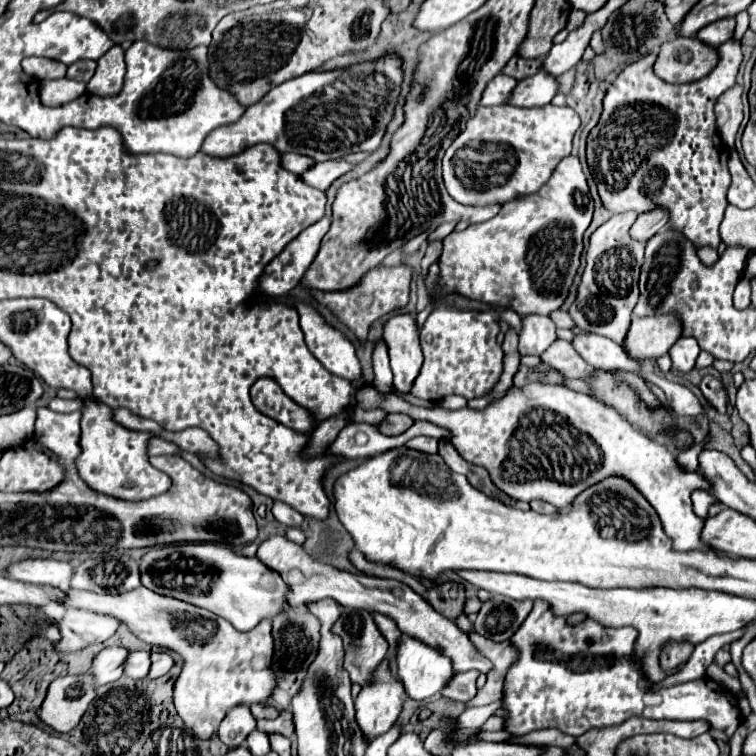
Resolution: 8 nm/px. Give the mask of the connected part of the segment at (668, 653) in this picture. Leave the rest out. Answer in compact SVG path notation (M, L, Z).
M680 643L680 645L666 645L666 649L662 651L662 657L660 657L660 667L664 671L672 671L676 669L678 665L686 663L692 655L694 647L692 645L686 645L686 643Z

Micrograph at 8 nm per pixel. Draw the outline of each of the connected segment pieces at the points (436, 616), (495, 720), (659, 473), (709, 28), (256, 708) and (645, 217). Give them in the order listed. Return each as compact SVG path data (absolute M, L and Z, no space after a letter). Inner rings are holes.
M272 535L270 539L262 541L256 557L264 561L264 565L268 565L270 569L278 569L278 573L282 573L282 579L286 581L290 589L290 595L286 597L288 605L304 605L310 601L320 601L320 599L330 597L344 607L380 611L398 623L398 629L402 631L402 635L418 637L420 641L426 641L426 645L440 649L446 657L452 657L454 671L458 673L470 671L470 669L478 669L480 673L490 671L490 661L476 649L470 637L466 637L468 633L460 631L454 621L442 617L422 595L418 595L406 583L400 583L396 579L356 575L350 571L336 569L332 565L318 563L300 545L296 545L294 541L288 541L284 535Z
M492 715L478 731L476 731L476 735L472 737L472 741L478 741L478 735L482 733L482 731L500 731L500 729L504 729L504 725L506 725L506 721L504 721L504 717L498 717L498 715Z
M534 381L524 387L510 387L504 397L494 399L482 411L472 411L468 407L458 411L414 407L398 395L380 394L368 385L363 385L361 391L358 386L356 400L357 405L365 410L404 411L414 419L424 419L450 429L458 453L462 453L466 461L484 467L494 485L514 499L544 499L556 507L566 507L578 493L582 493L582 489L602 481L602 477L608 477L610 473L630 477L660 515L664 533L672 539L674 551L710 551L700 537L704 519L694 513L690 501L690 493L696 487L710 489L706 479L698 471L682 471L674 453L660 445L660 441L648 439L622 415L590 395L572 391L564 385Z
M720 19L720 21L710 23L710 25L706 25L704 29L700 29L696 37L698 37L702 43L710 45L710 47L718 47L718 45L726 43L726 41L732 37L734 25L736 25L734 19Z
M252 705L250 711L252 711L252 715L254 715L256 719L274 719L274 717L280 715L278 709L268 707L268 705Z
M642 213L630 227L630 237L634 241L646 243L650 237L654 237L662 227L666 225L666 213Z

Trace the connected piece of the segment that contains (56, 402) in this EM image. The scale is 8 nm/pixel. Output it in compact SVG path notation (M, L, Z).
M54 397L50 401L50 405L54 411L58 413L72 413L72 411L78 411L78 401L76 399L62 399L62 397Z

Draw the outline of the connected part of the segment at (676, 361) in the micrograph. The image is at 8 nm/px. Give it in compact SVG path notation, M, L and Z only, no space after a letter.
M680 337L670 349L672 369L680 371L680 373L688 373L690 369L694 369L698 353L700 353L700 347L698 347L698 343L694 339Z

